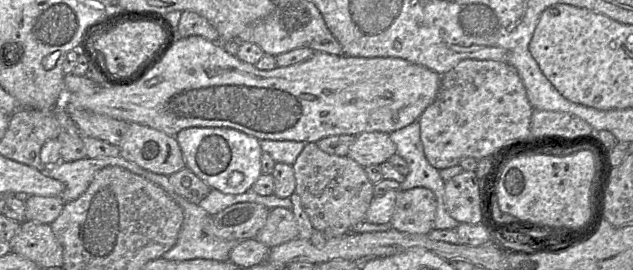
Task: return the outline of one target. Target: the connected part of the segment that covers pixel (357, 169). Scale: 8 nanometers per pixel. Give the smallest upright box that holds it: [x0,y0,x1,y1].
[292,143,374,239]

